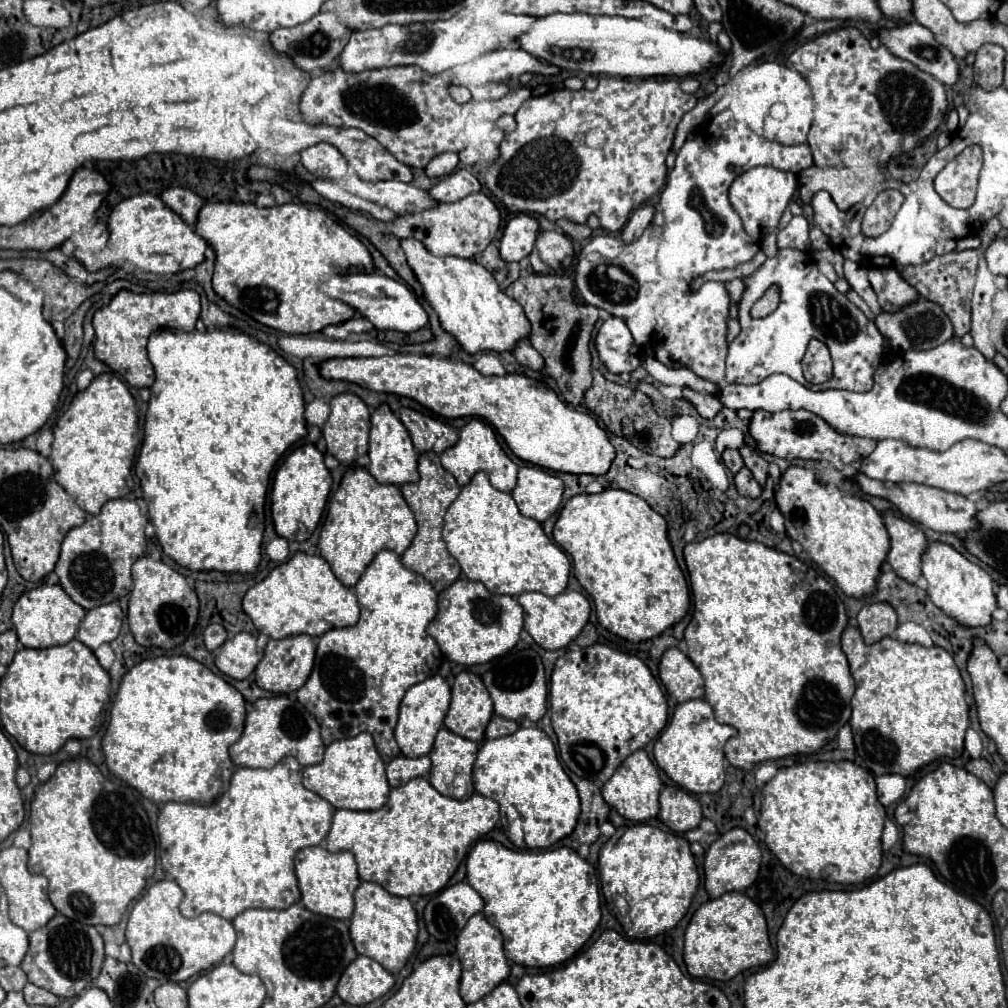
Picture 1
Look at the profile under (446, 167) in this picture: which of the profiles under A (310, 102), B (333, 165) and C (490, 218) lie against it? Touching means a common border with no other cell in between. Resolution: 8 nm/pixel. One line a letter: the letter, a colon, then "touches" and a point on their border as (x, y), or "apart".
A: touches (436, 155)
B: apart
C: apart

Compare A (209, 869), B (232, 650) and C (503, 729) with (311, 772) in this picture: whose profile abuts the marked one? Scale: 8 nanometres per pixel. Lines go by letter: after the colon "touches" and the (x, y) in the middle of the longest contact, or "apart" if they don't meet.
A: touches (314, 791)
B: apart
C: apart

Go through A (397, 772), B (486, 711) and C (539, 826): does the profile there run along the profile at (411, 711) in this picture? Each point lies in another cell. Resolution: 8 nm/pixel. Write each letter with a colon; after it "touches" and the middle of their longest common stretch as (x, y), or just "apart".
A: touches (413, 757)
B: touches (448, 707)
C: apart

